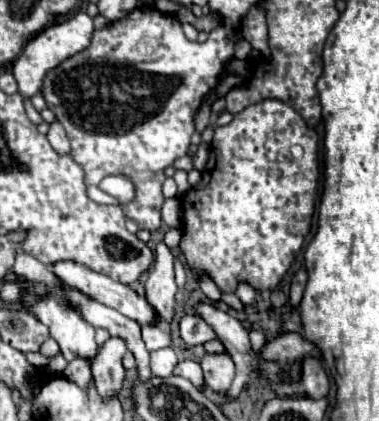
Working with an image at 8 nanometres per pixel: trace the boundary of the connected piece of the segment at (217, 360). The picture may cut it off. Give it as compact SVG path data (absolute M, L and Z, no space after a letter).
M205 354L201 360L205 384L215 392L225 392L235 376L235 366L229 354Z

